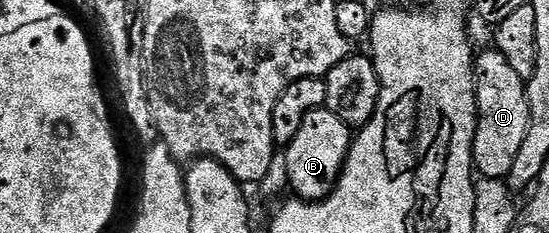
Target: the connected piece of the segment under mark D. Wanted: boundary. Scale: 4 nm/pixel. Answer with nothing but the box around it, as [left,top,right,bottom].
[471,50,529,180]

